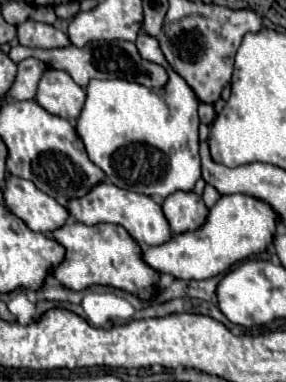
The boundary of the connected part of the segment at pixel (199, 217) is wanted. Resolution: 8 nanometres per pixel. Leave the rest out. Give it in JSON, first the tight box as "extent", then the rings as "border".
{"extent":[163,191,209,233],"border":[[[177,191],[163,201],[163,213],[173,233],[187,233],[205,225],[209,209],[197,193]]]}

